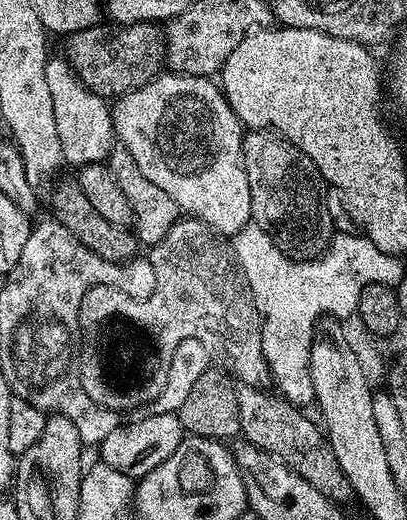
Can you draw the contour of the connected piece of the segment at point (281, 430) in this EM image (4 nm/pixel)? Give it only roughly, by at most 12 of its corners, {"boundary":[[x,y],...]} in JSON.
{"boundary":[[237,386],[240,437],[324,498],[353,489],[324,429],[280,393]]}

